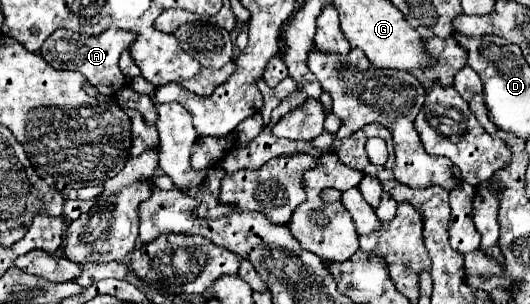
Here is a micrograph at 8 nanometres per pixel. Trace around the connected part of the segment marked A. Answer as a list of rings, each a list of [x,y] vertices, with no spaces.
[[[108,28],[106,32],[102,32],[102,36],[82,36],[76,32],[58,30],[46,38],[40,48],[40,56],[56,70],[74,70],[84,74],[86,80],[100,90],[100,94],[114,96],[118,90],[124,88],[126,82],[118,66],[118,58],[130,46],[130,40],[134,40],[134,34],[118,32],[118,28]]]

